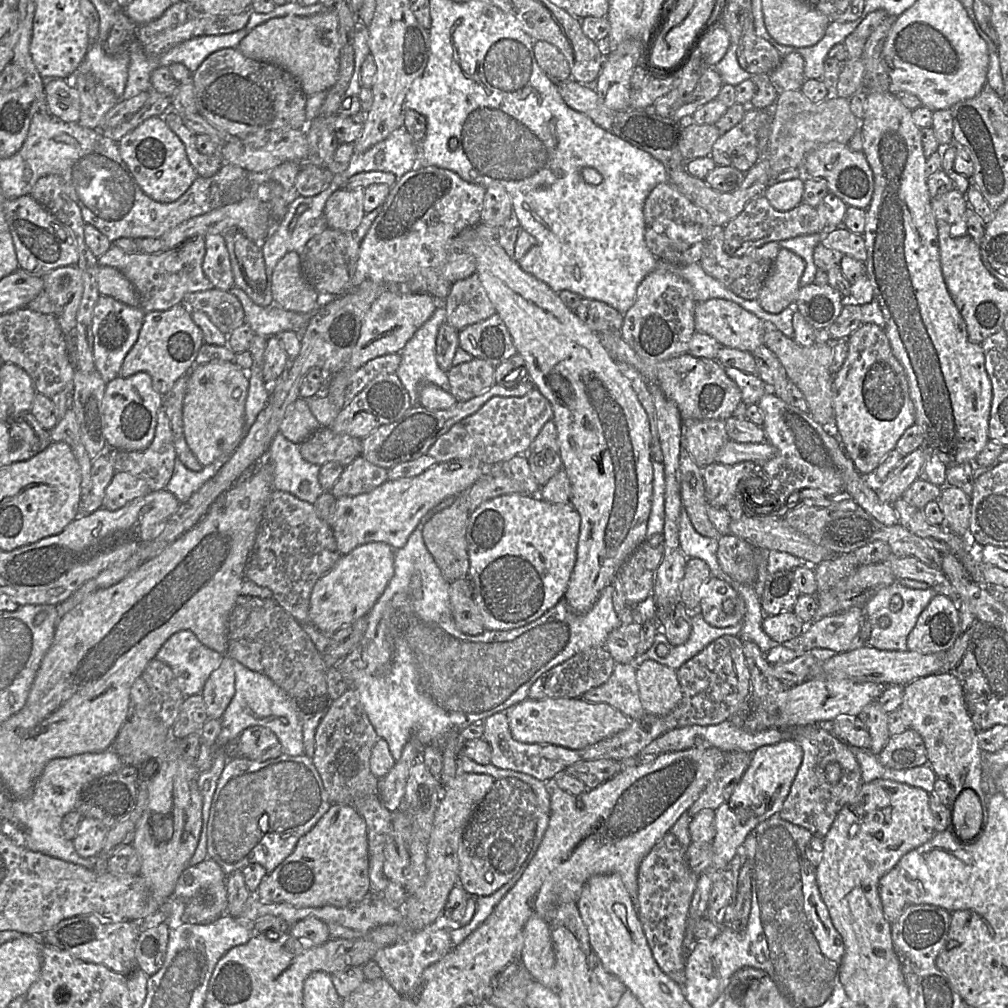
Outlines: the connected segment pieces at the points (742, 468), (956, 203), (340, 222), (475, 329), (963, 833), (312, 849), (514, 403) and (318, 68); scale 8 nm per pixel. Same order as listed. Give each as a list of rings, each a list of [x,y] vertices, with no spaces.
[[[743,461],[733,465],[713,462],[703,467],[708,505],[724,508],[735,497],[739,481],[752,472],[757,463]]]
[[[956,189],[931,199],[936,220],[948,225],[951,236],[967,235],[965,214],[968,205],[966,195]]]
[[[339,188],[333,192],[324,208],[327,227],[354,233],[365,216],[364,197],[363,188]]]
[[[498,313],[460,330],[459,347],[494,367],[517,354],[510,333]]]
[[[966,789],[957,797],[951,811],[951,829],[961,842],[973,841],[983,828],[983,812],[977,794]]]
[[[331,803],[311,830],[299,838],[293,852],[250,895],[255,894],[264,903],[286,903],[306,908],[344,907],[371,893],[366,822],[354,807]]]
[[[533,388],[522,397],[494,396],[477,412],[454,424],[428,449],[426,455],[437,463],[453,459],[477,460],[485,467],[499,465],[527,452],[546,422],[553,419],[550,402]]]
[[[334,9],[311,16],[272,18],[252,29],[237,49],[247,58],[283,68],[298,80],[306,95],[314,95],[327,91],[337,82],[340,64],[338,27]]]

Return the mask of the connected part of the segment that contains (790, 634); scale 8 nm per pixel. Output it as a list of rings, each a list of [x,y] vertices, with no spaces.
[[[785,612],[778,615],[765,615],[762,620],[762,629],[778,644],[793,642],[805,630],[805,624],[794,612]]]

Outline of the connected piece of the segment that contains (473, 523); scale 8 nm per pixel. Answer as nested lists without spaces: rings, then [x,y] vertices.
[[[505,494],[500,495],[480,504],[471,512],[467,527],[466,541],[469,556],[468,578],[473,583],[474,600],[481,616],[485,630],[510,630],[524,626],[538,618],[554,607],[561,599],[564,599],[570,576],[576,562],[576,552],[580,535],[581,517],[579,512],[571,504],[555,504],[541,499],[538,495]]]

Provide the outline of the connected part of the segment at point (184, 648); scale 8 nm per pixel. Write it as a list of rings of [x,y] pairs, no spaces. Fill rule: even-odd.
[[[180,630],[166,640],[154,658],[171,668],[182,693],[187,697],[201,693],[223,656],[203,645],[190,630]]]

